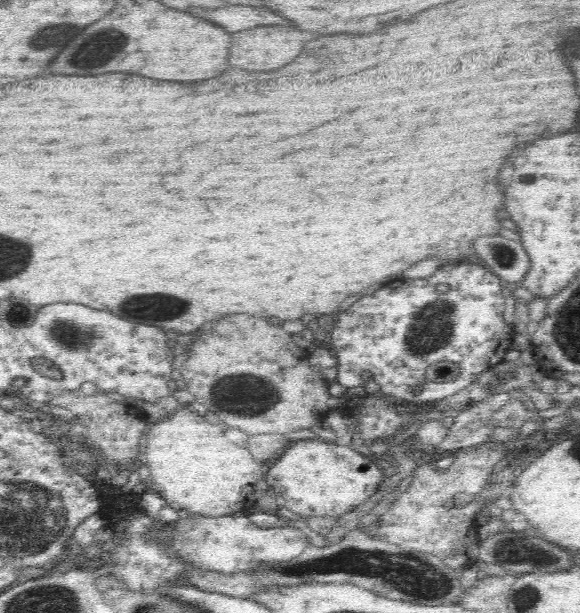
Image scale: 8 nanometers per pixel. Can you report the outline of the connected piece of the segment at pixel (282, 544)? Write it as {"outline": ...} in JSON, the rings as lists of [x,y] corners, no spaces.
{"outline":[[[181,513],[178,514],[176,536],[170,545],[186,563],[192,563],[202,570],[231,574],[255,569],[259,563],[267,561],[293,559],[311,546],[311,542],[308,531],[298,524],[284,528],[262,528],[243,513],[221,517]]]}

